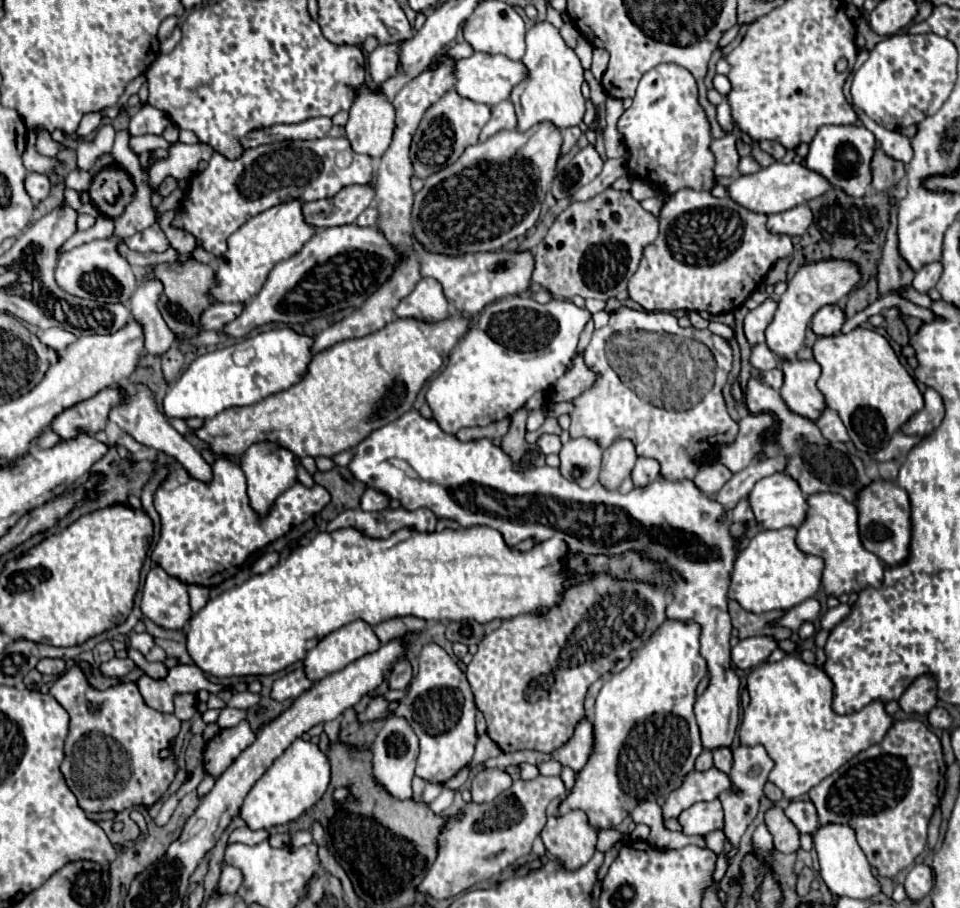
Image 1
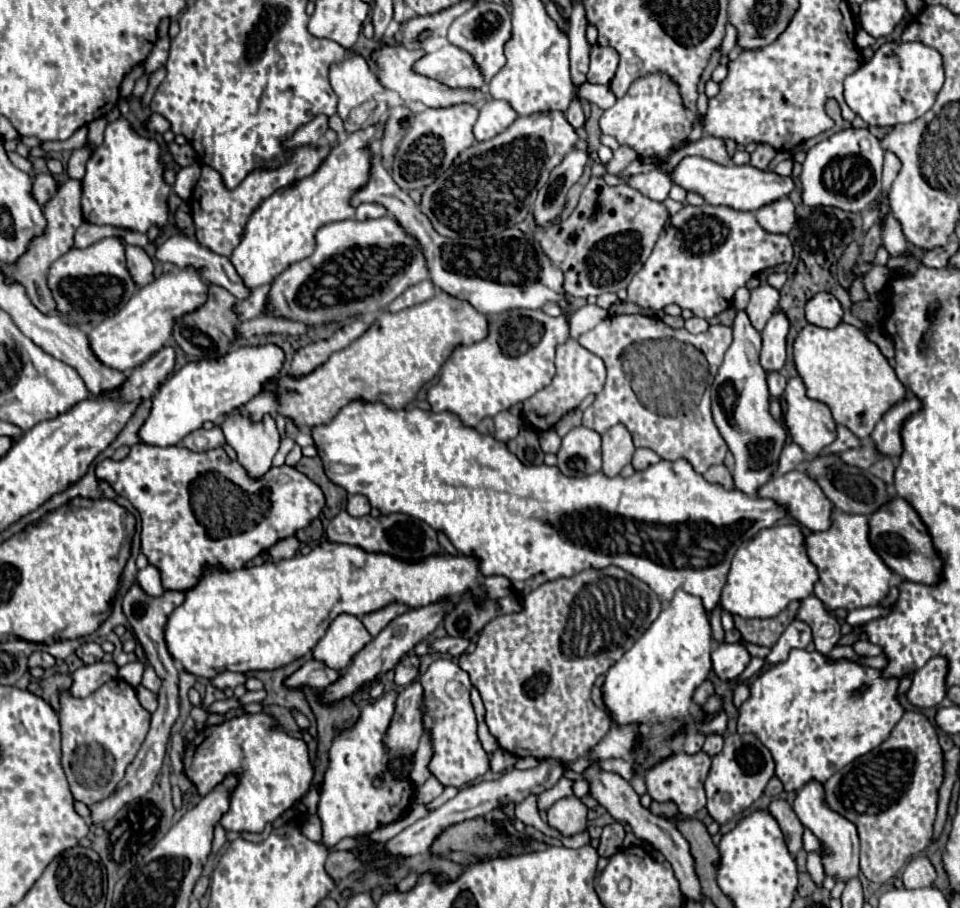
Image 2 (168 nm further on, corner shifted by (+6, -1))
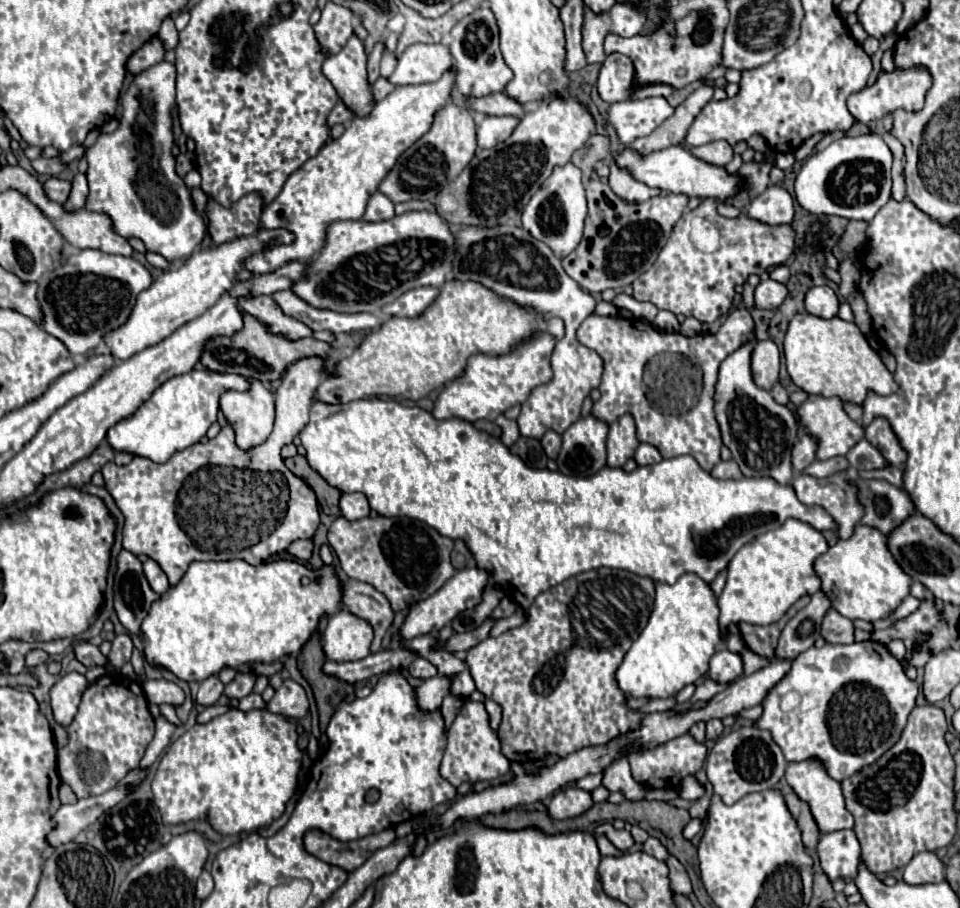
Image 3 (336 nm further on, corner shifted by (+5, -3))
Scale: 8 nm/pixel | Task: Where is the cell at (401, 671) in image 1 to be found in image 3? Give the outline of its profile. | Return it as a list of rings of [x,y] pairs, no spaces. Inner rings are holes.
[[[416,658],[416,660],[410,664],[408,672],[410,672],[410,676],[420,678],[420,680],[426,680],[426,678],[436,676],[436,668],[434,668],[428,660],[424,660],[424,658]]]

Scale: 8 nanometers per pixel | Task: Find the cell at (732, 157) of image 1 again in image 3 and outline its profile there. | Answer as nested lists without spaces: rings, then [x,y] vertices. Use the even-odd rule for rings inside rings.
[[[724,140],[710,142],[704,146],[694,146],[694,148],[690,148],[690,152],[696,158],[700,158],[708,164],[714,164],[714,166],[726,166],[732,160],[732,146]]]

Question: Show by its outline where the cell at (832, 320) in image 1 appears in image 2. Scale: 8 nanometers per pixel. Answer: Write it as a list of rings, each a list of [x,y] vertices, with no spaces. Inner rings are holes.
[[[819,292],[805,304],[807,322],[821,328],[835,328],[843,318],[843,308],[839,300],[829,292]]]

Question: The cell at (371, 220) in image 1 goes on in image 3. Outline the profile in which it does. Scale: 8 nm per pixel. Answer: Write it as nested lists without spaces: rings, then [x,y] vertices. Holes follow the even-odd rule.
[[[374,192],[368,200],[364,220],[380,222],[380,220],[390,220],[392,216],[394,216],[394,204],[382,192]]]

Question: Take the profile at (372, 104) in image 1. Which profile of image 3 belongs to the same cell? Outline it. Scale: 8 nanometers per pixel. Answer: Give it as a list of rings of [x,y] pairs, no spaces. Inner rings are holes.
[[[356,34],[350,36],[348,44],[338,54],[324,60],[322,72],[354,116],[364,118],[372,112],[374,94],[366,72],[366,52]]]

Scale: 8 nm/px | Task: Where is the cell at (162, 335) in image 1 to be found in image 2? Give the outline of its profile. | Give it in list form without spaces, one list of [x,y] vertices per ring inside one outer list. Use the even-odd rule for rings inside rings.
[[[125,246],[127,254],[127,270],[131,272],[137,286],[145,286],[145,282],[153,280],[153,262],[147,252],[139,246]]]

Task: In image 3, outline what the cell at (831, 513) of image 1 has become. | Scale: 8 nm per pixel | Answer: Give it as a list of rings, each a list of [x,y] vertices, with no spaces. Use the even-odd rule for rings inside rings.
[[[864,524],[854,526],[854,532],[848,540],[838,540],[814,562],[814,572],[822,580],[822,592],[830,598],[832,608],[842,616],[854,620],[880,620],[910,594],[912,578],[902,572],[896,560],[886,548],[886,536],[876,528],[866,528]]]

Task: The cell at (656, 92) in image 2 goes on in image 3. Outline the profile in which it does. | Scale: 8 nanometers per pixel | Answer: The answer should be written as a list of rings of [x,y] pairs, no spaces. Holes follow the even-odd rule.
[[[662,96],[622,100],[610,104],[608,122],[614,126],[620,142],[632,142],[636,136],[648,136],[648,130],[656,130],[672,114],[674,108]]]

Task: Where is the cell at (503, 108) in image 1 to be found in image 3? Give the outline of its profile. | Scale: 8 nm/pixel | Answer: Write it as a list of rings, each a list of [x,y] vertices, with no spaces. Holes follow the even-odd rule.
[[[484,116],[478,126],[478,146],[492,148],[494,144],[506,140],[516,124],[516,116]]]

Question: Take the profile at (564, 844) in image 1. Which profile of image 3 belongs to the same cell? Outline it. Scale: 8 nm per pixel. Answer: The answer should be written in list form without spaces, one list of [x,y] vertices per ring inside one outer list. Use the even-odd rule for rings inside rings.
[[[566,786],[552,796],[548,812],[554,820],[568,820],[568,818],[576,818],[584,814],[586,810],[592,808],[592,804],[594,802],[590,798],[590,792]]]

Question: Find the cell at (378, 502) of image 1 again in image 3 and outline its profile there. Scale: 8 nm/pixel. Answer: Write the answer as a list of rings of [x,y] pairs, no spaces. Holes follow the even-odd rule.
[[[360,492],[342,494],[342,498],[340,498],[340,510],[342,510],[342,516],[348,518],[348,520],[366,518],[370,514],[368,498],[364,494],[360,494]]]

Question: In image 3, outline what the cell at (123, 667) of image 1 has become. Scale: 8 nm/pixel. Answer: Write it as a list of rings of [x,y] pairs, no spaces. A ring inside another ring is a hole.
[[[70,672],[52,686],[50,704],[52,704],[52,712],[54,712],[56,722],[60,722],[62,726],[70,724],[72,716],[78,710],[82,694],[88,686],[90,686],[90,682],[80,672]]]

